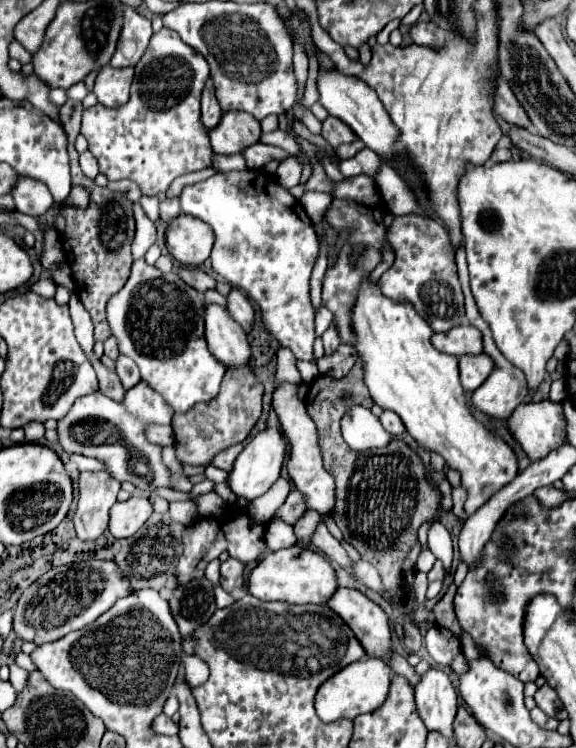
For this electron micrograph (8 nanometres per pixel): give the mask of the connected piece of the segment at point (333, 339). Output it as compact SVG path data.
M331 325L325 333L323 333L323 347L325 347L325 355L331 355L339 345L341 345L341 339L339 339L339 333L335 329L335 325Z

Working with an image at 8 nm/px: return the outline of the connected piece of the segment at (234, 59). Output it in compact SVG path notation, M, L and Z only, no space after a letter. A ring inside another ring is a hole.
M183 3L163 17L163 25L207 59L223 111L241 109L255 119L263 119L271 113L283 115L293 107L297 93L291 61L293 43L275 13L275 7L269 3ZM263 23L273 23L273 33L269 33Z

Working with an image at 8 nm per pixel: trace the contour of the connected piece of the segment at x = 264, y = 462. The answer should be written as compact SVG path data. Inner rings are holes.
M267 427L263 433L257 433L245 445L245 449L239 453L239 457L233 465L233 471L229 473L229 489L245 501L253 501L253 499L261 497L279 479L285 449L287 449L287 443L285 443L285 439L281 437L281 433L277 429Z

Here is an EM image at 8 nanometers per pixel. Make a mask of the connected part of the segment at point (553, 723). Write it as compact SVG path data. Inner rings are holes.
M535 707L535 709L531 711L531 719L533 719L539 727L545 727L545 729L557 729L557 725L559 725L559 721L557 721L557 719L547 717L539 707Z

